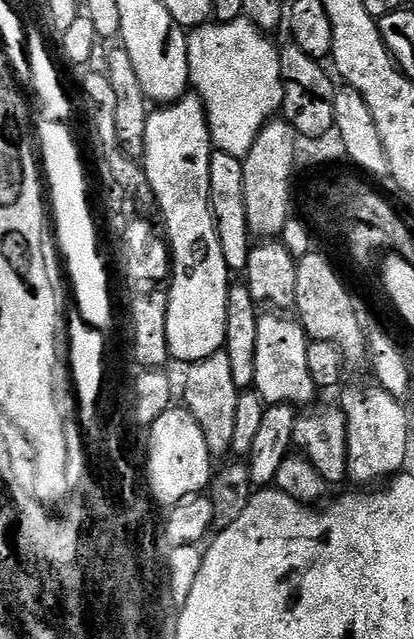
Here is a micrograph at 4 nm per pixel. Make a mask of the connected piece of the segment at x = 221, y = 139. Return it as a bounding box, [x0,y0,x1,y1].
[187,18,282,157]

